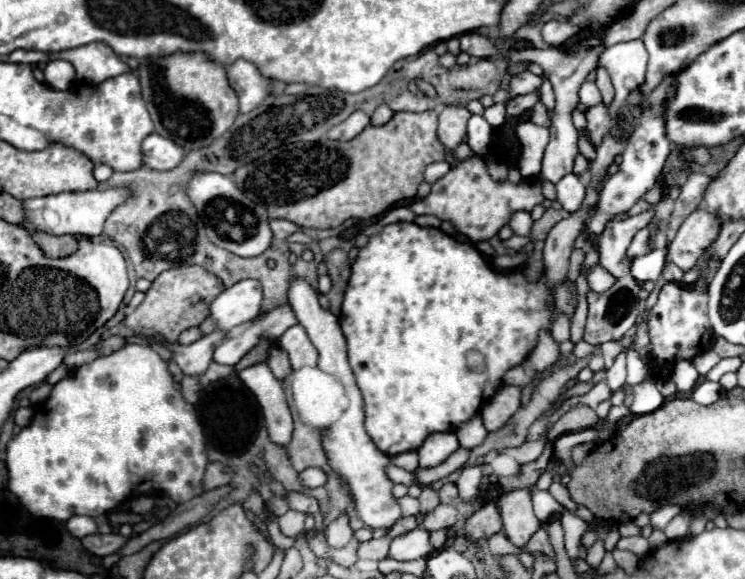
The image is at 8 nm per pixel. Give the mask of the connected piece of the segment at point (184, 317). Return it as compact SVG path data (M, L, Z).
M191 264L191 266L177 266L171 270L161 272L157 280L151 284L151 288L145 294L145 300L141 302L139 308L135 308L127 318L125 326L133 328L135 332L145 332L145 334L165 334L169 342L177 342L179 334L191 326L199 326L207 316L209 316L209 306L215 300L217 292L223 292L225 286L223 282L207 272L203 266Z

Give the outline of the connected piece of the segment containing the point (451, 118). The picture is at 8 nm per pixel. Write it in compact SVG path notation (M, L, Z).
M449 106L439 114L437 138L447 152L453 152L463 142L467 134L469 118L471 118L471 112L467 108L457 108L457 106Z

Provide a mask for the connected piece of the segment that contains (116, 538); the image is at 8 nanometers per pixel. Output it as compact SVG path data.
M89 534L83 538L83 548L95 556L115 554L127 540L119 534Z

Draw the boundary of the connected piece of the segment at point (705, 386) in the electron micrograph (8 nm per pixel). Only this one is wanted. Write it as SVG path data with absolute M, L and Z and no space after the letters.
M701 382L701 384L693 390L691 398L693 398L697 404L701 404L701 406L709 406L709 404L713 404L713 402L719 398L719 392L721 392L721 384L719 384L719 382Z

